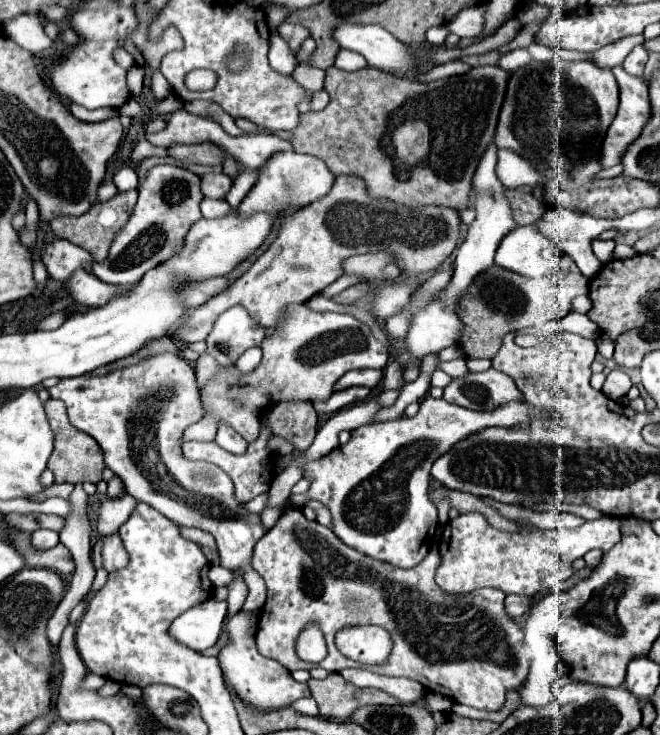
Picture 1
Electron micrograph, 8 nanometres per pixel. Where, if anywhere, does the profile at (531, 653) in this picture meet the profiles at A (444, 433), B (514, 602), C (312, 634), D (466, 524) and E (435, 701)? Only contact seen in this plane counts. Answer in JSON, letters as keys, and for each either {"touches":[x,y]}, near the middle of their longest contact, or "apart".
{"A":{"touches":[374,557]},"B":{"touches":[505,608]},"C":{"touches":[324,641]},"D":{"touches":[459,593]},"E":{"touches":[442,693]}}

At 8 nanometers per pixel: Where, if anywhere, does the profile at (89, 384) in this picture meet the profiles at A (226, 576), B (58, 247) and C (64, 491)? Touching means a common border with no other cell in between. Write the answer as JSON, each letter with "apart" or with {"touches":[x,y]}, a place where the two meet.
{"A":{"touches":[226,567]},"B":"apart","C":"apart"}

